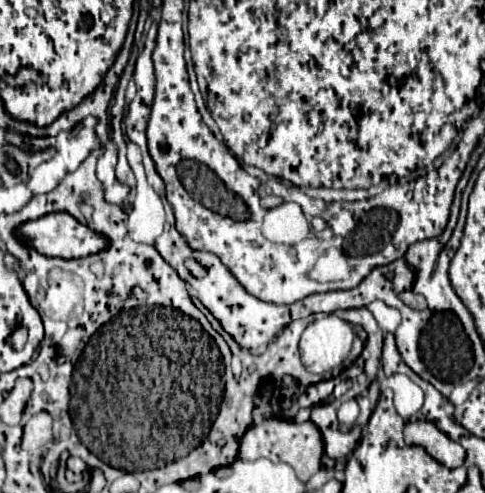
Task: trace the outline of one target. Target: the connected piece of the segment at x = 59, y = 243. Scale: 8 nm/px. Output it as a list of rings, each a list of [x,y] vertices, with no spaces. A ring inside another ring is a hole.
[[[63,211],[61,213],[49,213],[45,217],[41,217],[41,219],[35,219],[35,221],[27,221],[25,225],[19,227],[17,235],[21,239],[27,239],[29,245],[33,245],[39,253],[43,253],[47,257],[79,259],[79,257],[99,253],[99,251],[103,251],[107,247],[105,235],[97,235],[95,231],[91,231],[89,227],[85,227],[77,219],[73,219],[73,215],[63,213]]]

